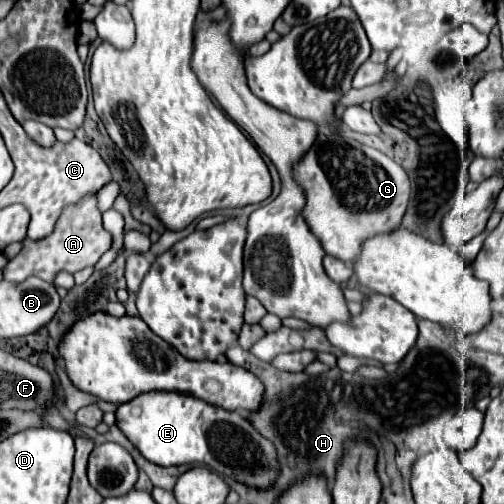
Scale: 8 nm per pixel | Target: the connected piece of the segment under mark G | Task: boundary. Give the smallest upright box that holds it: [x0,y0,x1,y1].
[295,131,411,265]

